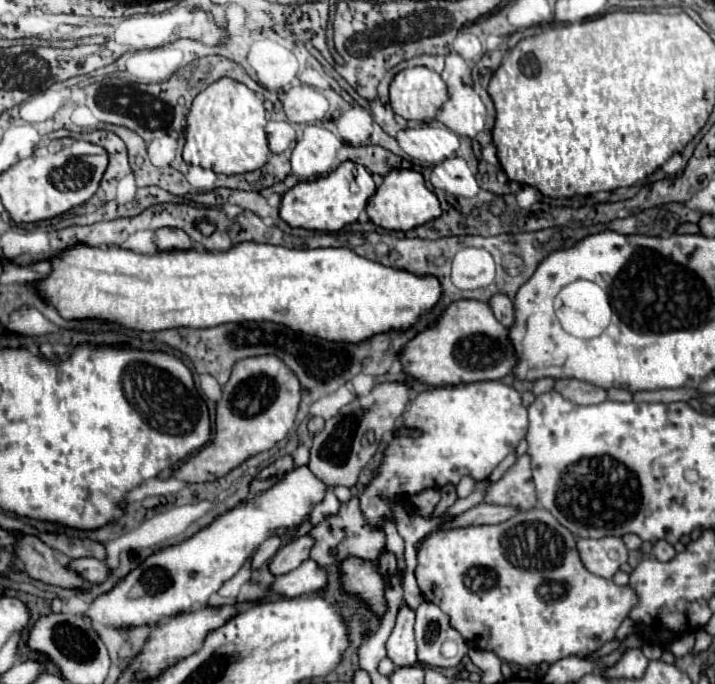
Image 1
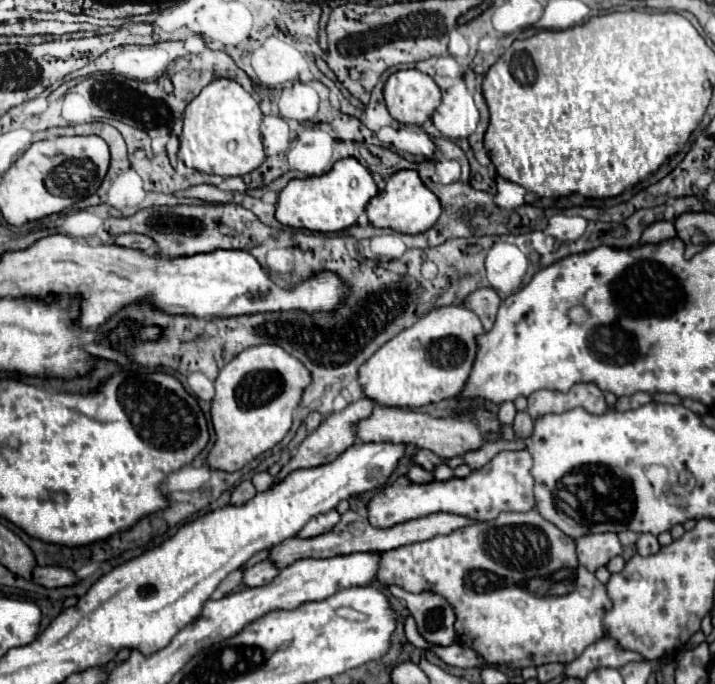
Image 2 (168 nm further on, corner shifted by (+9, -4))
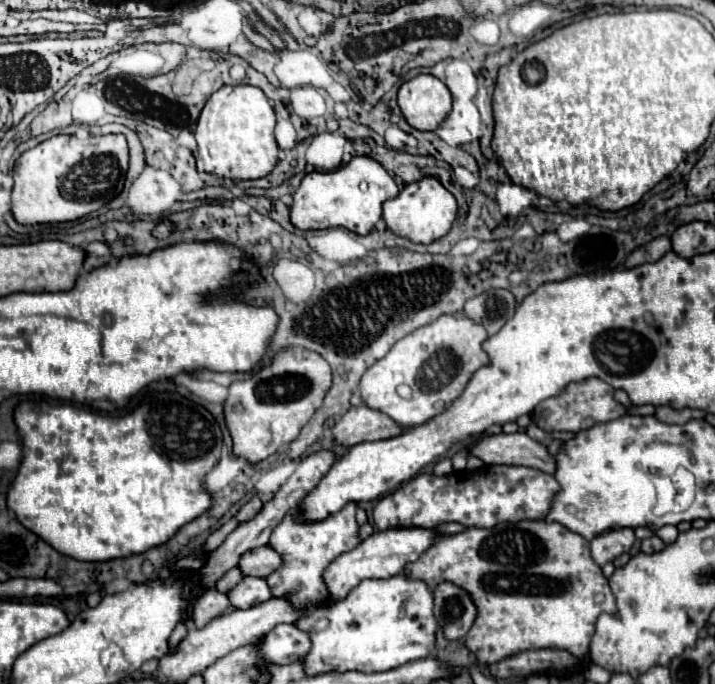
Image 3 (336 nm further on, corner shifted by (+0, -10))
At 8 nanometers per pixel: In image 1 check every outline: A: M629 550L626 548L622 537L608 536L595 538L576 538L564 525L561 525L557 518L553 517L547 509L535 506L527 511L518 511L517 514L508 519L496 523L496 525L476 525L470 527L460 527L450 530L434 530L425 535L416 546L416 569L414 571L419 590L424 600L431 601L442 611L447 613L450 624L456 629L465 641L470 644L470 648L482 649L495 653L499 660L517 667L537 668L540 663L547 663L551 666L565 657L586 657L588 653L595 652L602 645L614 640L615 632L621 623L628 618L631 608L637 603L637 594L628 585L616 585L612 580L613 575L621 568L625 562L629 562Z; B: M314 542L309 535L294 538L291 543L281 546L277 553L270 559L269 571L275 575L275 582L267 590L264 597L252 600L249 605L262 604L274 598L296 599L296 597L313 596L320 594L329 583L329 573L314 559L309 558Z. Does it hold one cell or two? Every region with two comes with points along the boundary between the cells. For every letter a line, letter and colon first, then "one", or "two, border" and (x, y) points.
A: two, border (578, 538), (576, 540), (576, 548), (582, 564), (590, 572), (611, 579)
B: two, border (310, 558), (303, 560), (295, 568), (276, 576)

